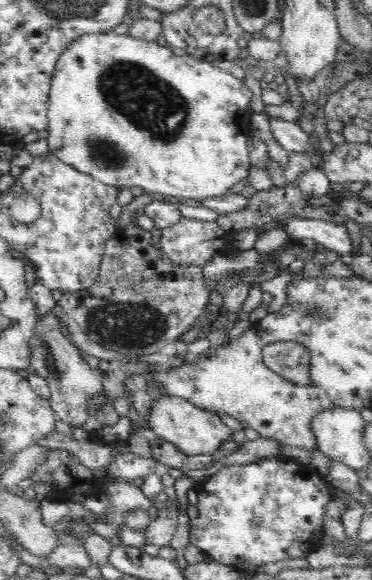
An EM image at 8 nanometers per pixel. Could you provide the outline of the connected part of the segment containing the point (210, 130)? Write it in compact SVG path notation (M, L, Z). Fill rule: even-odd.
M115 30L109 32L83 33L73 39L65 50L58 56L48 94L48 125L46 141L50 154L61 162L73 167L77 172L90 176L107 186L115 188L141 188L145 193L156 197L177 197L181 199L205 200L224 196L237 182L243 182L250 171L249 139L251 128L248 118L252 115L249 109L251 90L241 78L235 78L229 72L216 67L207 60L201 60L187 53L176 56L169 45L161 46L157 41L146 41L125 34L118 34Z

